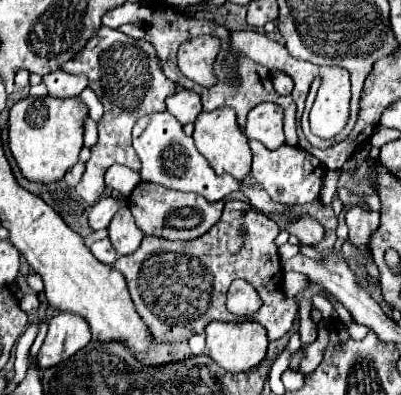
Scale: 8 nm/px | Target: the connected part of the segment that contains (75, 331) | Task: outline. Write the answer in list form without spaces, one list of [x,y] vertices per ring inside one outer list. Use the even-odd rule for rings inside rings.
[[[59,312],[49,320],[49,332],[37,356],[39,368],[47,370],[51,366],[57,366],[59,362],[71,358],[75,352],[87,346],[89,340],[91,332],[83,318],[79,318],[77,314]]]

